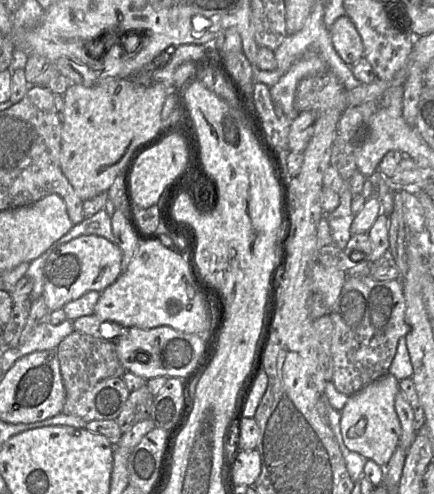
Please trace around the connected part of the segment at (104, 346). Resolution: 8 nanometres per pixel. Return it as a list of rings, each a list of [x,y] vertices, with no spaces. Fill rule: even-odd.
[[[73,331],[56,348],[61,375],[70,400],[78,400],[97,383],[108,378],[123,377],[125,368],[118,359],[114,341]]]

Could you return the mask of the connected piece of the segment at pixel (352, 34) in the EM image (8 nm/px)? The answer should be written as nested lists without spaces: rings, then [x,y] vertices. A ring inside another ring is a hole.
[[[347,15],[339,17],[329,33],[336,52],[348,66],[353,66],[364,57],[362,39]]]

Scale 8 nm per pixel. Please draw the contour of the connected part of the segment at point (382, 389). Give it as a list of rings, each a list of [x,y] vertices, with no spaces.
[[[387,373],[358,393],[349,396],[341,410],[340,428],[345,446],[383,468],[398,447],[401,435],[401,425],[395,411],[395,396],[398,392],[399,381]]]

